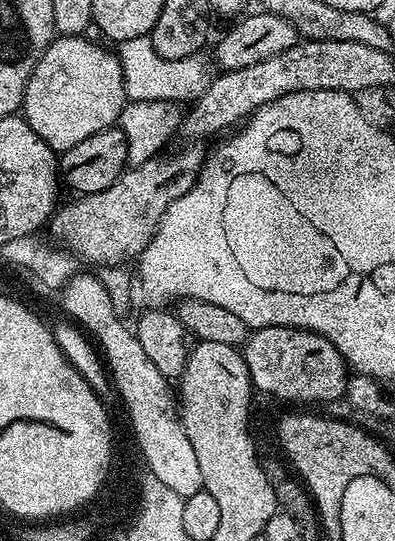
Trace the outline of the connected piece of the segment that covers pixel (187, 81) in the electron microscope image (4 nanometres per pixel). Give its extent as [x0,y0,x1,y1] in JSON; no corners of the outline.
[119,35,211,103]

